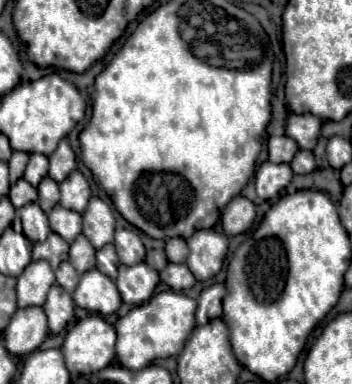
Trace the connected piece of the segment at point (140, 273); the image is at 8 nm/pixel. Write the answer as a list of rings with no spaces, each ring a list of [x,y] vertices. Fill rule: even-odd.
[[[140,262],[136,266],[118,266],[116,286],[126,304],[142,304],[150,300],[156,290],[156,284],[158,272],[152,270],[146,262]]]

